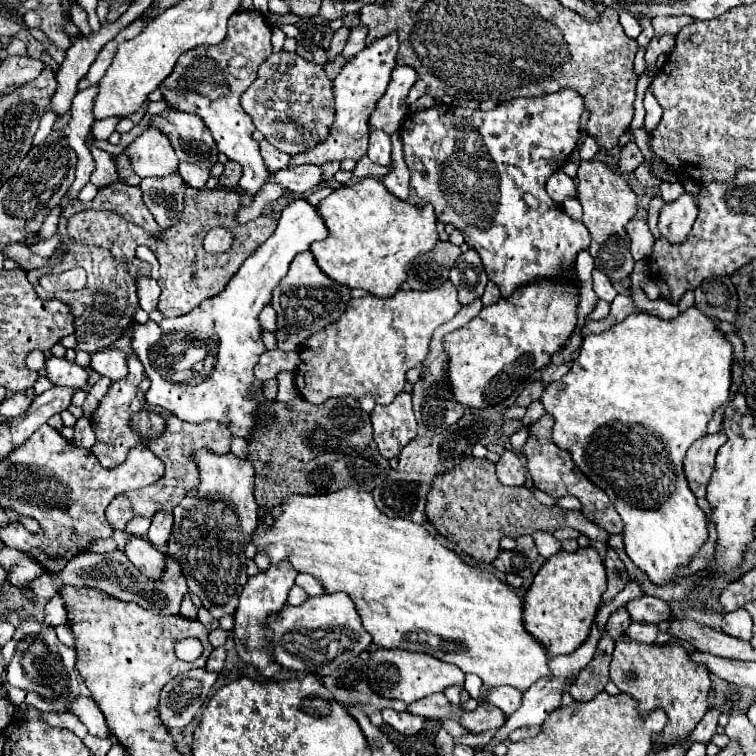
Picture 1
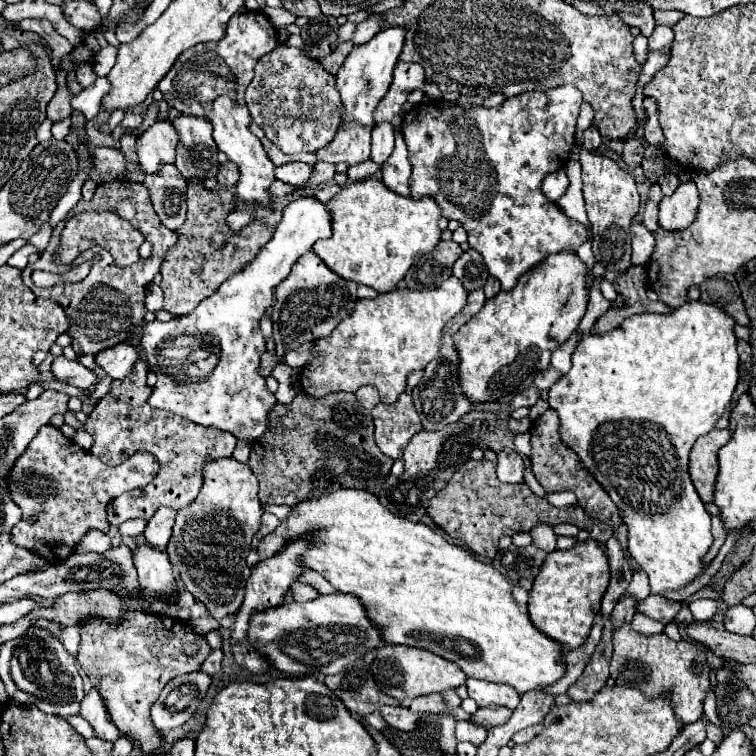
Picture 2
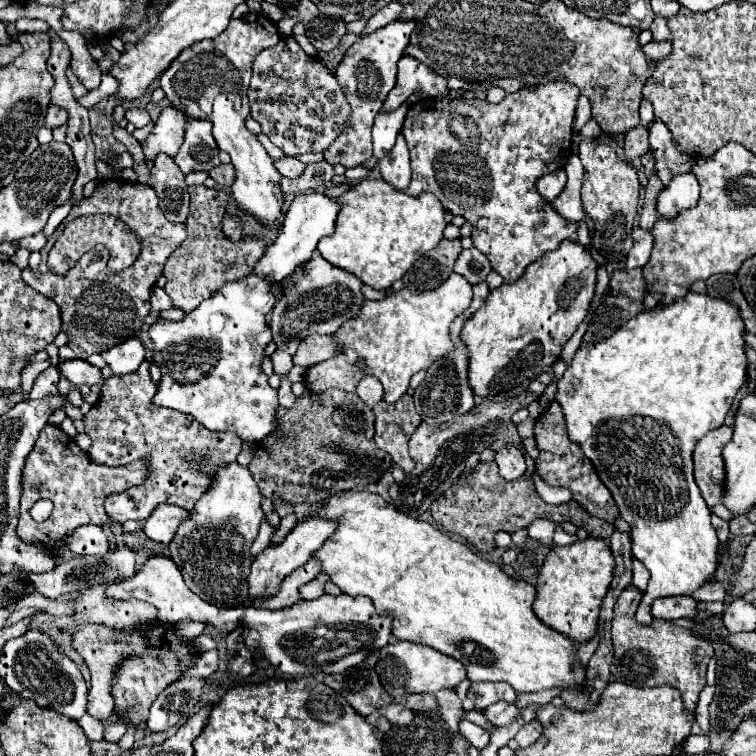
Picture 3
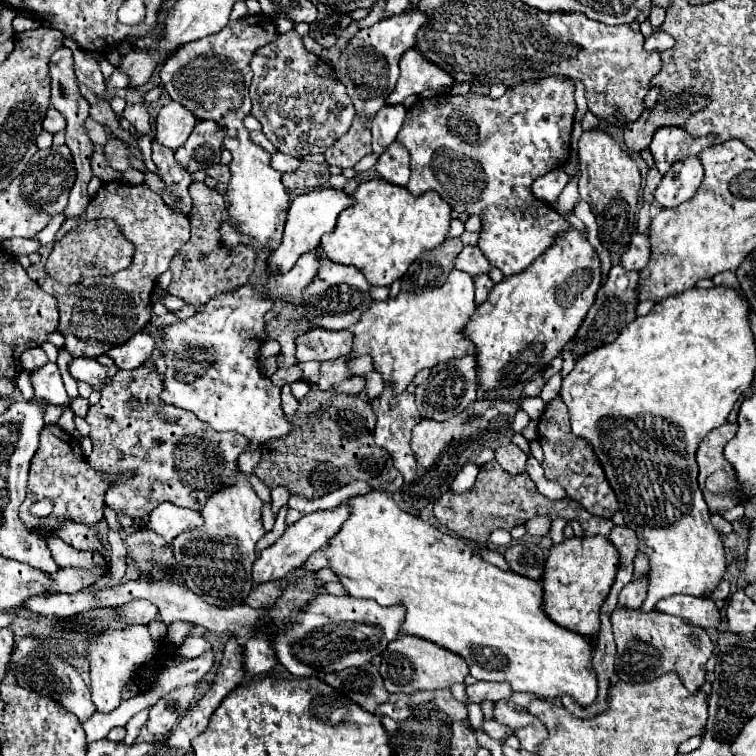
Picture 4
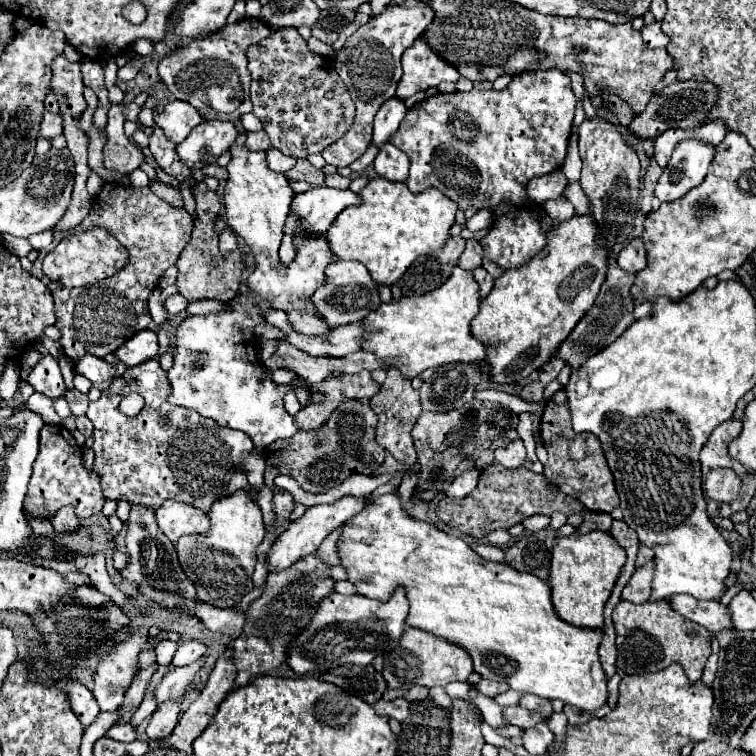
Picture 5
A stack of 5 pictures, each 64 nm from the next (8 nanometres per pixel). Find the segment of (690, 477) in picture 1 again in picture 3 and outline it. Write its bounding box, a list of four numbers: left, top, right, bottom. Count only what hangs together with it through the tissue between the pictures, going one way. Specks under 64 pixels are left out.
[694,426,734,508]

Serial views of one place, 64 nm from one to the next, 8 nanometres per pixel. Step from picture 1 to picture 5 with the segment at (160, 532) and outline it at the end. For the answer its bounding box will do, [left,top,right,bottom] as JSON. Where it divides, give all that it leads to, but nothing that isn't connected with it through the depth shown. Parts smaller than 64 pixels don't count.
[156,500,210,542]

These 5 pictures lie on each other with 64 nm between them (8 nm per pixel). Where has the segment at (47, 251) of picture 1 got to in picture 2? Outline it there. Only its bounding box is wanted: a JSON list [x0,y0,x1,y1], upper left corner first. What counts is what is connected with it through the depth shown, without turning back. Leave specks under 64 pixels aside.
[7,244,38,270]

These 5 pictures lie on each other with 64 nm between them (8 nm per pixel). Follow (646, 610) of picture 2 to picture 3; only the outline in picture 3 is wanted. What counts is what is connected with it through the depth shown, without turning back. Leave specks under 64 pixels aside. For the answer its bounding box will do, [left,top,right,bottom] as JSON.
[652,596,698,620]

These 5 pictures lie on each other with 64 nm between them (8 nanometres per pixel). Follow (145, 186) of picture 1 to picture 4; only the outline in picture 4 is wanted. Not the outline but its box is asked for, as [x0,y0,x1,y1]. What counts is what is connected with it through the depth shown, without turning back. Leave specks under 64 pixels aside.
[152,140,192,214]

